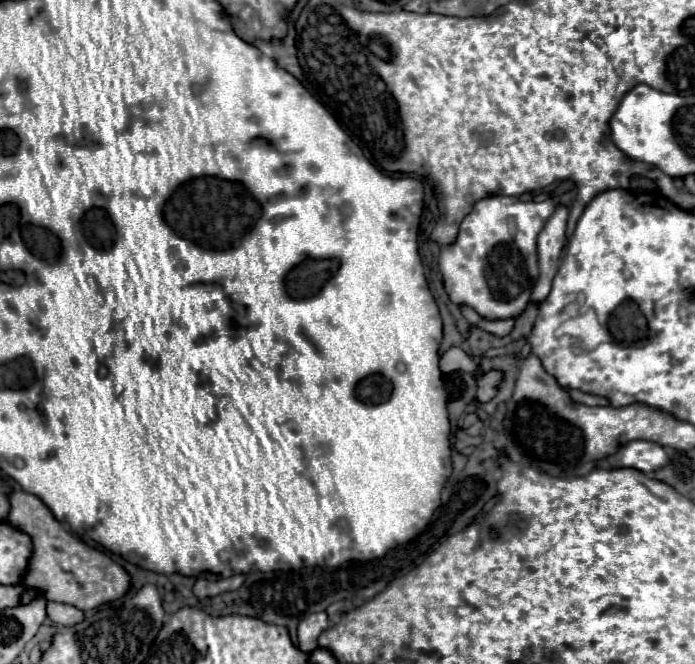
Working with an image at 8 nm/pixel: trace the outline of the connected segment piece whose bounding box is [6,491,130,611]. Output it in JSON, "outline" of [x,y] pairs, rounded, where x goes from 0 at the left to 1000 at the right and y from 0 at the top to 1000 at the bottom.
{"outline":[[[37,739],[14,742],[14,773],[9,785],[26,800],[35,800],[37,806],[43,806],[46,839],[35,863],[35,881],[60,887],[69,905],[95,908],[124,920],[153,908],[150,902],[158,902],[158,905],[173,902],[184,890],[187,884],[184,863],[150,833],[129,827],[101,800],[92,800],[89,788],[83,788],[75,779],[72,767],[66,767],[66,761],[55,748]]]}

